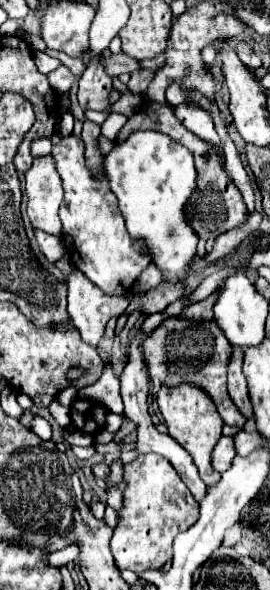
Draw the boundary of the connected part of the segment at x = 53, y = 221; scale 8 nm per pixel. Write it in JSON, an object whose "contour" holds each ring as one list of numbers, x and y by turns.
{"contour":[[34,158,32,168,26,172,26,192,28,192,28,218,34,228,48,234,60,236,62,223,58,218,58,208,63,200,62,180,54,168,54,158]]}

